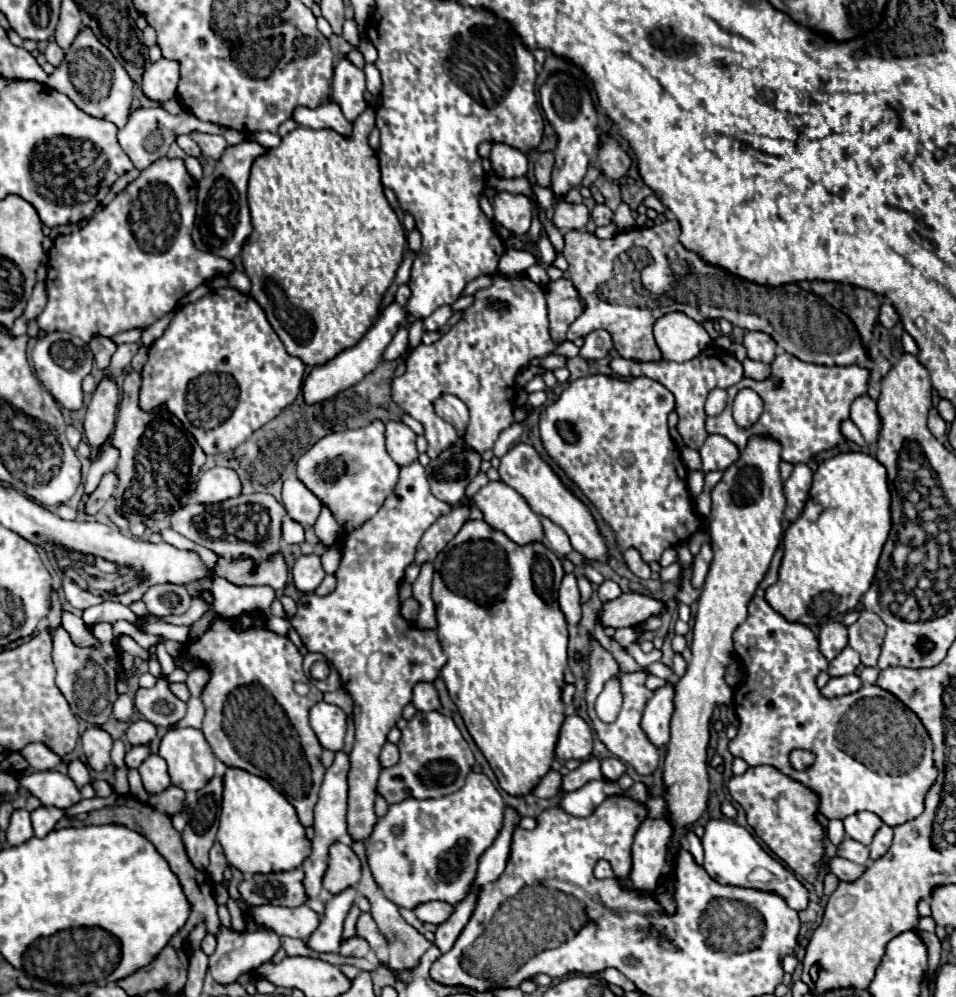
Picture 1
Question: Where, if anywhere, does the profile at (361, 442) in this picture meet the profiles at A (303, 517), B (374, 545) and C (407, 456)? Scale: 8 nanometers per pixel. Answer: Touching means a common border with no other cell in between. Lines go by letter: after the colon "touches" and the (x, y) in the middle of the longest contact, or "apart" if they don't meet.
A: touches (308, 488)
B: touches (376, 511)
C: touches (386, 449)

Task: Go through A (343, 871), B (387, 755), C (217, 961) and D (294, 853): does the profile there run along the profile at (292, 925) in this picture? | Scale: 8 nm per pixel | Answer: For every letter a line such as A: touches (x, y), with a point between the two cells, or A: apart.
A: apart
B: apart
C: touches (265, 927)
D: apart

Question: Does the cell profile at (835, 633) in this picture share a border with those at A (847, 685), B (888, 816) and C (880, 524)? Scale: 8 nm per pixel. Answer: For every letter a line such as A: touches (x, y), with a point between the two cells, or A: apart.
A: apart
B: touches (819, 647)
C: touches (828, 622)

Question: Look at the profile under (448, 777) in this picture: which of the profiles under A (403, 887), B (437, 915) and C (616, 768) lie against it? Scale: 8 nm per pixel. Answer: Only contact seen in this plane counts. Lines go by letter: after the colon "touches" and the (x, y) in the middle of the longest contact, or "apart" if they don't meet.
A: touches (434, 797)
B: apart
C: apart

